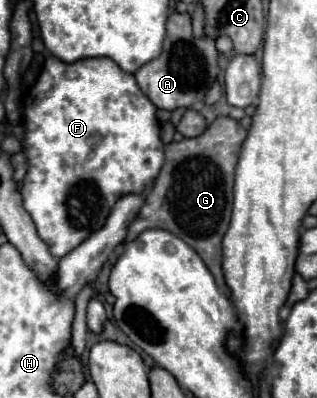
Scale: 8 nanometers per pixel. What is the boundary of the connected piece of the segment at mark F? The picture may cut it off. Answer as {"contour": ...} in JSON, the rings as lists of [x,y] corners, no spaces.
{"contour":[[[47,57],[45,59],[45,65],[43,65],[43,71],[35,83],[35,87],[31,89],[31,97],[27,97],[25,101],[25,149],[27,149],[27,161],[29,161],[29,171],[25,175],[25,181],[23,181],[23,189],[21,189],[21,195],[23,195],[23,207],[25,211],[31,215],[35,227],[37,227],[37,233],[39,237],[47,243],[49,247],[49,253],[55,257],[55,259],[61,259],[65,257],[71,249],[75,249],[83,239],[87,239],[87,235],[91,235],[91,231],[97,231],[111,207],[115,205],[115,201],[127,193],[141,193],[145,191],[147,185],[151,185],[151,181],[159,175],[161,171],[161,165],[163,165],[163,141],[161,141],[161,125],[155,117],[157,113],[157,107],[147,99],[147,95],[143,95],[141,91],[141,97],[139,97],[139,87],[135,83],[135,77],[131,73],[123,73],[121,67],[109,59],[109,57],[91,57],[91,59],[79,59],[75,63],[65,63],[57,57]]]}

